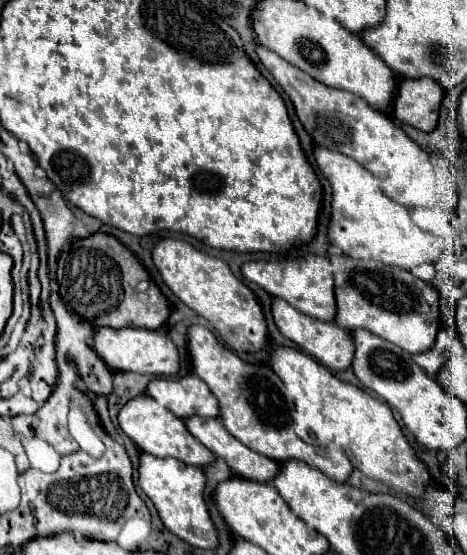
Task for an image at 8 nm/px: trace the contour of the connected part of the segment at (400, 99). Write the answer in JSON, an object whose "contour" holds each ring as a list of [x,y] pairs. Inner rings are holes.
{"contour":[[[403,79],[395,97],[395,119],[419,131],[433,131],[443,103],[443,89],[433,79]]]}

